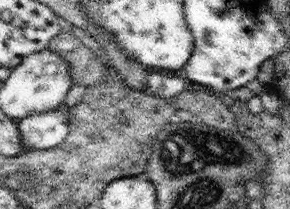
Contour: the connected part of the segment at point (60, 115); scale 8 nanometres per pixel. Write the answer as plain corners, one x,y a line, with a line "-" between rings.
61,103
57,109
17,120
23,149
51,149
62,144
69,132
69,112
69,107

